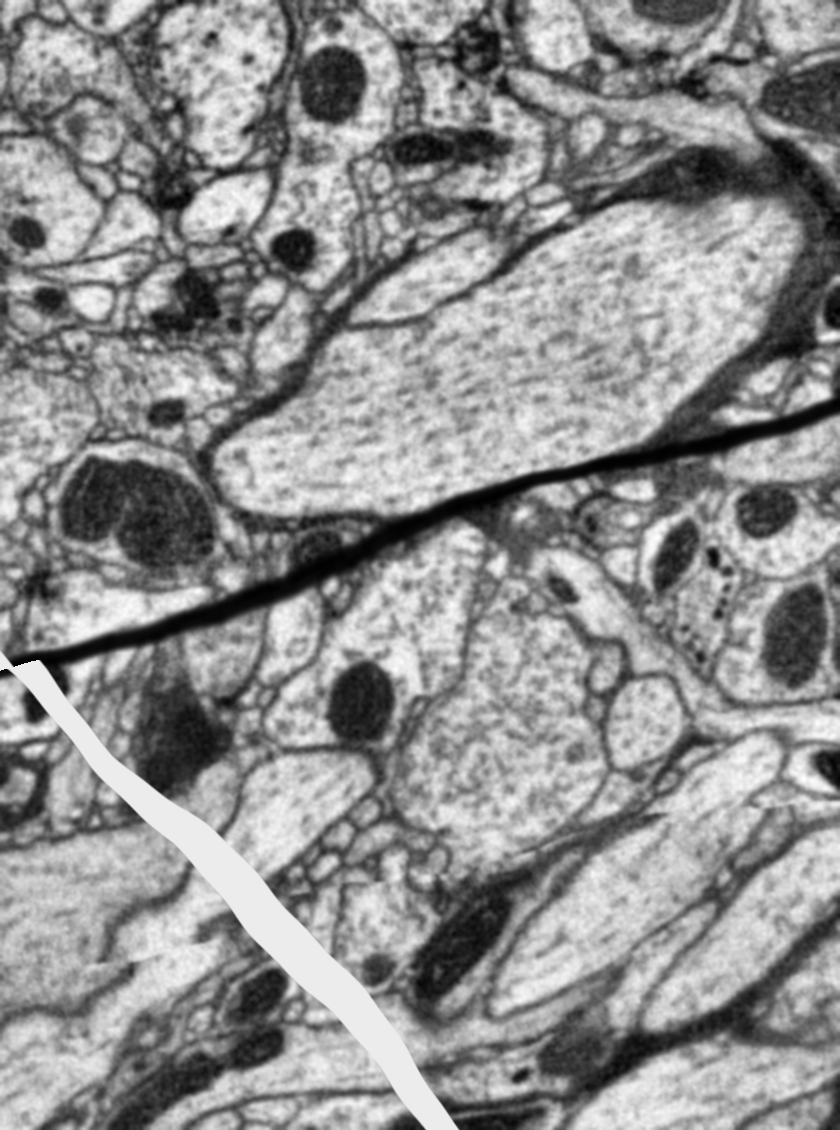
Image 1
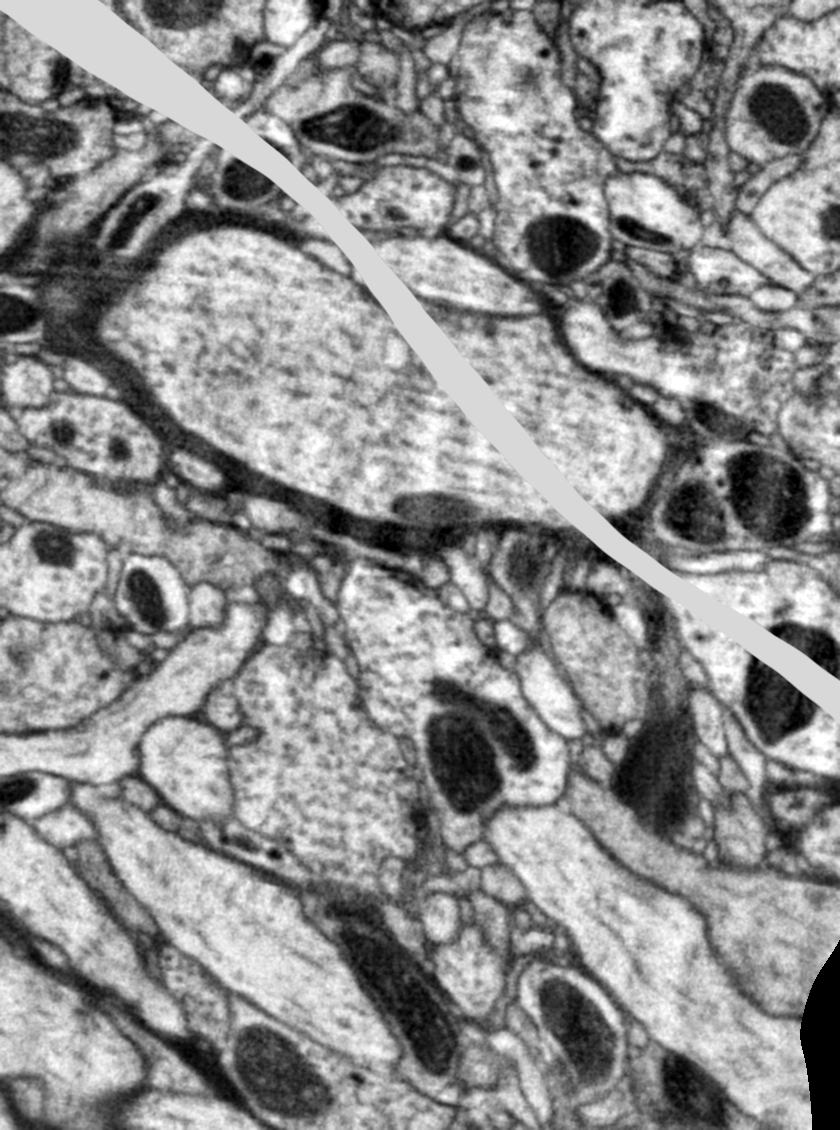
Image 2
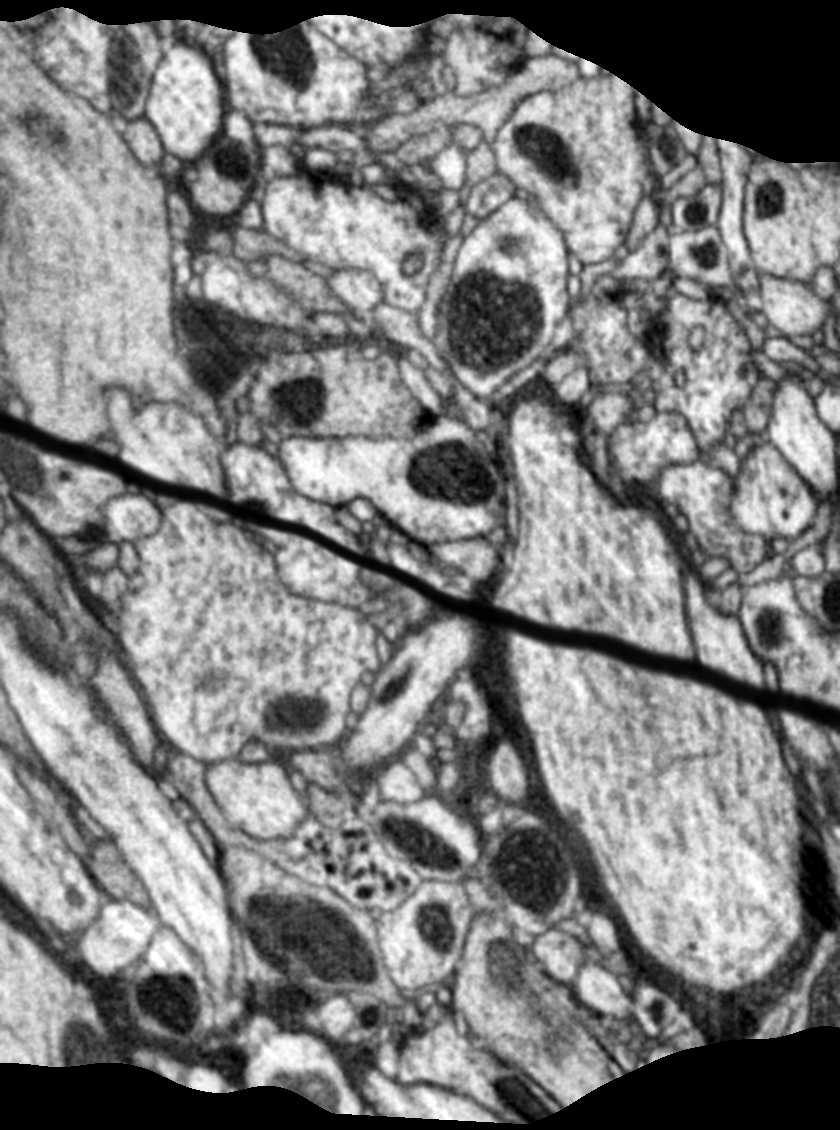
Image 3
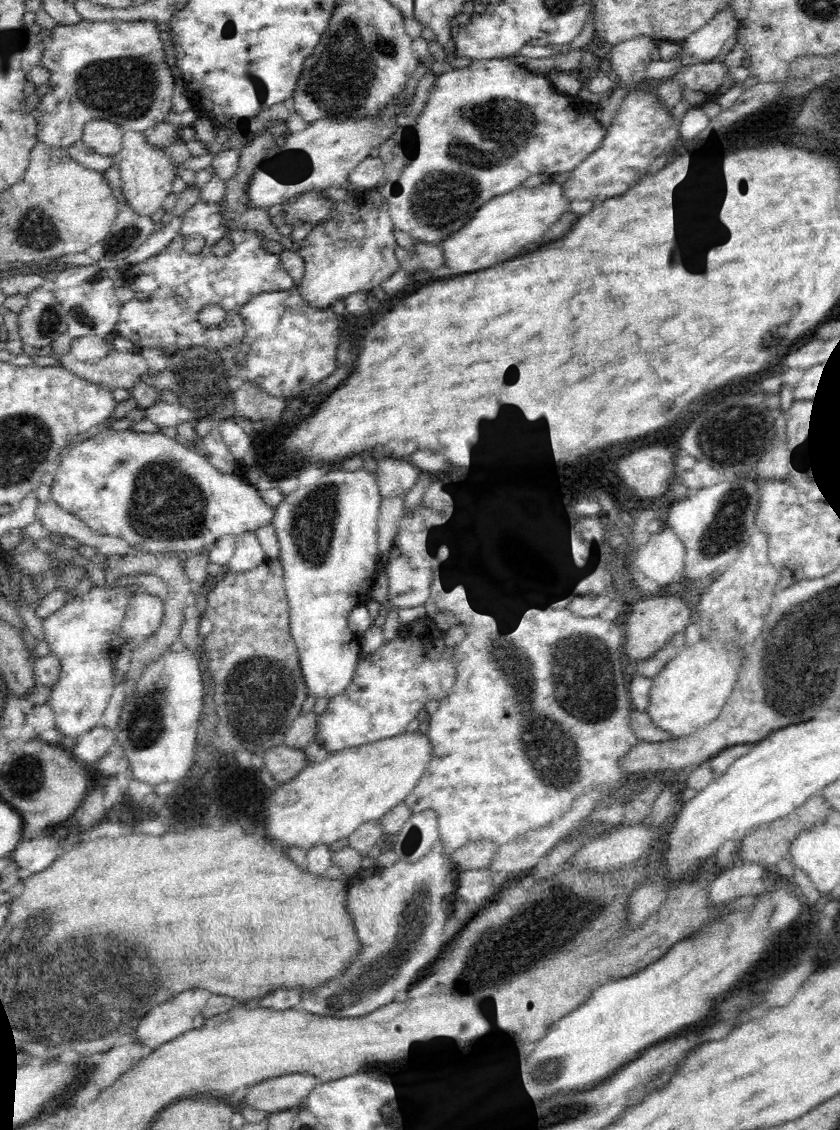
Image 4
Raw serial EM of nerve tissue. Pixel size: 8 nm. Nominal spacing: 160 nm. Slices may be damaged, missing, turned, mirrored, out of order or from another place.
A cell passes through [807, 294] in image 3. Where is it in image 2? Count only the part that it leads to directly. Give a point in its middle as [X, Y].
[746, 240]

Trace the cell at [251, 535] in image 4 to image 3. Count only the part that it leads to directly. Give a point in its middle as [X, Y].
[413, 378]

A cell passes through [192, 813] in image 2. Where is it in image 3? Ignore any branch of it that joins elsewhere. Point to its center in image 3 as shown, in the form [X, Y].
[258, 800]

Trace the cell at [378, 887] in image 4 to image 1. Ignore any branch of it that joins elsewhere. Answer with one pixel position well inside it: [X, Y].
[384, 922]

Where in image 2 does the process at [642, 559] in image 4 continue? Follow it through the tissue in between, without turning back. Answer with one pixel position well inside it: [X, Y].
[206, 608]

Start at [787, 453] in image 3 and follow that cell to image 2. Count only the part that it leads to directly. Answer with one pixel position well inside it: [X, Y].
[644, 213]

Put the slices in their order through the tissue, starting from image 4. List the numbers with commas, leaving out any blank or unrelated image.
4, 3, 1, 2

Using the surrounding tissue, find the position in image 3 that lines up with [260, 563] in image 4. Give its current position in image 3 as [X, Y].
[429, 417]

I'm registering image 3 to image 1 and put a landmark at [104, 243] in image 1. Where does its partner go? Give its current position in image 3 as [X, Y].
[754, 271]

